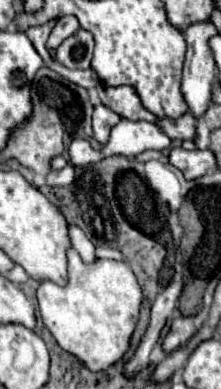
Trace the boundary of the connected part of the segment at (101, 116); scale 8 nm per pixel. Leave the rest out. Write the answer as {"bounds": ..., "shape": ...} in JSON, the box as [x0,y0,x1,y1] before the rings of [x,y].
{"bounds":[93,105,119,145],"shape":[[[95,105],[93,109],[93,139],[101,145],[105,145],[109,141],[109,131],[115,125],[115,121],[119,121],[119,115],[113,113],[109,107],[105,105]]]}

